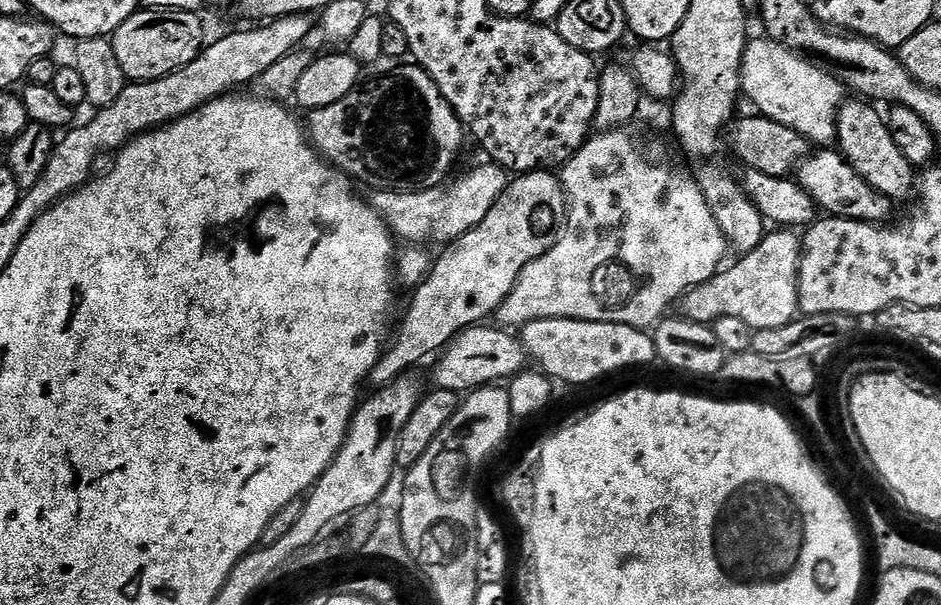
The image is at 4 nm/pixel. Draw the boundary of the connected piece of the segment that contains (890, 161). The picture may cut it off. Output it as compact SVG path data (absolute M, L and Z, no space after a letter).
M860 98L849 99L842 107L836 119L836 139L839 151L845 160L858 170L874 190L886 194L893 202L900 202L914 192L914 169L910 162L906 162L906 154L894 146L894 138L890 134L883 115L875 112L871 103Z

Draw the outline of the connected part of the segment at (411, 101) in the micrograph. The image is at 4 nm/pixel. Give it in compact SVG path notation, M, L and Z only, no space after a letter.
M404 62L393 68L396 68L393 72L388 72L369 84L361 83L350 94L346 94L342 102L334 102L334 106L322 106L308 112L306 135L312 147L332 167L339 168L353 181L361 180L368 190L425 192L431 188L440 188L453 175L452 167L464 148L464 140L466 141L466 129L425 68L412 62Z

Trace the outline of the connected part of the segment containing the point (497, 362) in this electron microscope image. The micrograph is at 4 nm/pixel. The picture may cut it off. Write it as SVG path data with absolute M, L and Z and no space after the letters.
M473 326L465 332L460 332L450 341L447 348L439 353L435 361L436 369L432 372L433 385L436 388L467 394L475 392L478 388L507 382L525 371L530 357L519 339L513 333L511 336L510 333L503 332L508 331L503 327L500 327L501 329L484 327L488 326Z

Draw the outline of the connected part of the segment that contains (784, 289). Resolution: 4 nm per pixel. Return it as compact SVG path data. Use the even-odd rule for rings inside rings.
M772 230L754 250L743 253L733 268L725 267L705 284L688 289L682 297L683 315L696 324L715 325L722 318L738 318L751 328L781 328L797 319L798 274L802 240L792 230Z

